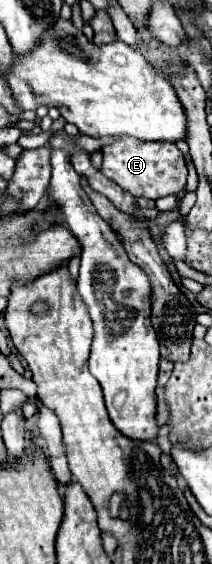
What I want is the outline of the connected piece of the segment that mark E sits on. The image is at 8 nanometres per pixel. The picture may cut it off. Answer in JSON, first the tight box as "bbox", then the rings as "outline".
{"bbox":[101,138,187,200],"outline":[[[115,138],[113,144],[103,146],[103,166],[101,172],[117,182],[123,190],[133,196],[143,196],[157,200],[161,196],[179,194],[185,188],[187,164],[179,148],[171,142],[143,142],[135,138]]]}

